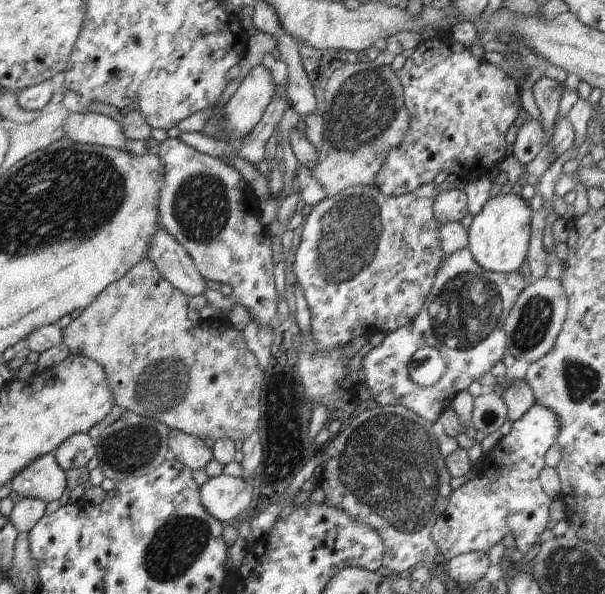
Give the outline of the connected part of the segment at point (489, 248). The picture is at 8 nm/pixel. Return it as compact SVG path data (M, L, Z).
M499 194L488 200L482 211L474 216L467 231L473 258L486 271L518 273L527 259L531 240L532 210L529 202L516 194Z

